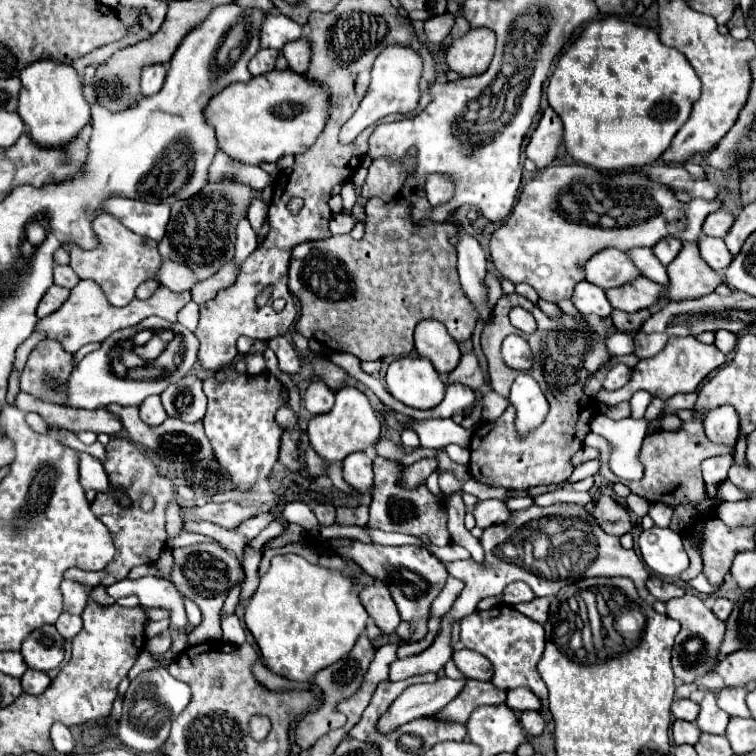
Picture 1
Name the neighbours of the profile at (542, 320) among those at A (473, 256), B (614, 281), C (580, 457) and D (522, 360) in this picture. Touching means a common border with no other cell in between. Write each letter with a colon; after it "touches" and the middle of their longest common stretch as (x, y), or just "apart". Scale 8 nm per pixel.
A: touches (490, 317)
B: apart
C: touches (573, 455)
D: touches (500, 351)

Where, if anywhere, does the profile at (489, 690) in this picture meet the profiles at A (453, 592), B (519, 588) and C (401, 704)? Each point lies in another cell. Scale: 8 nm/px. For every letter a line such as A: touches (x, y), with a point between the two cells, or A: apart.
A: apart
B: apart
C: touches (453, 698)

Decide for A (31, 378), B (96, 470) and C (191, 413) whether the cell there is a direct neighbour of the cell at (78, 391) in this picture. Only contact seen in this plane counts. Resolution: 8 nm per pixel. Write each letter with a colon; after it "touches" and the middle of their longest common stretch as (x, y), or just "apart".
A: touches (67, 382)
B: apart
C: touches (173, 381)

